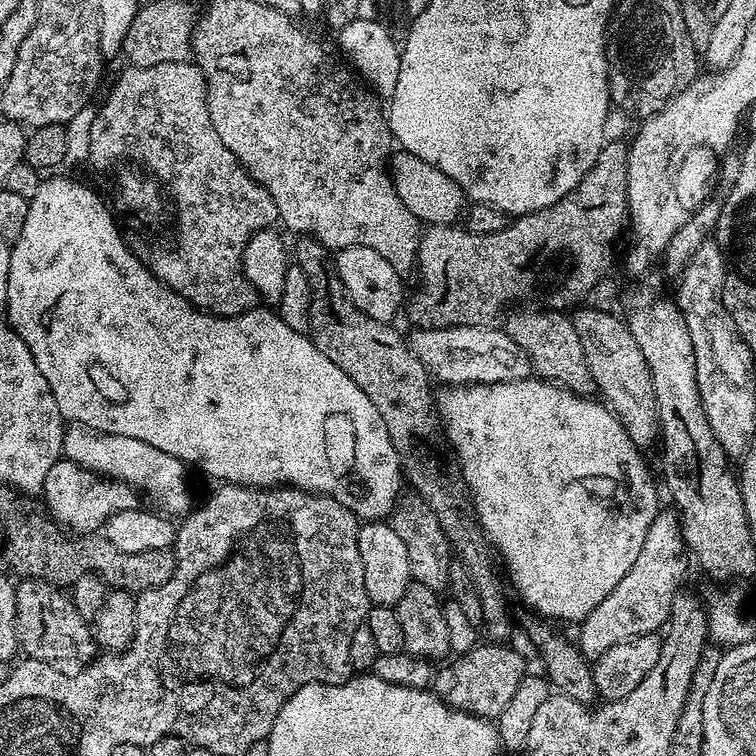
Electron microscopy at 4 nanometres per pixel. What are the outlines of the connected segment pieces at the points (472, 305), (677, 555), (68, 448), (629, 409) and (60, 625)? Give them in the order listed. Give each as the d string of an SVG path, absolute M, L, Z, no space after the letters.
M609 139L604 148L598 154L594 166L558 202L546 206L537 212L528 212L525 216L517 216L506 226L506 230L498 230L498 234L478 234L477 232L468 231L467 227L457 226L456 224L433 224L425 227L420 234L420 245L416 251L416 262L418 273L420 272L420 289L416 293L411 293L410 299L406 304L406 316L412 326L416 328L449 328L450 326L478 326L487 328L495 325L496 315L503 310L507 304L512 304L515 300L520 300L523 296L528 296L531 292L545 292L548 295L547 307L552 310L570 310L575 309L596 288L596 283L603 278L608 272L608 267L612 264L612 247L616 244L616 239L620 236L620 231L625 230L626 221L629 219L628 196L627 196L627 160L629 145L620 140Z
M670 508L659 509L642 542L642 551L634 565L630 566L629 573L606 598L602 598L602 602L598 602L596 609L584 617L579 625L578 647L585 657L597 658L618 643L633 637L659 633L667 625L673 598L681 589L688 568L682 557L685 554L686 545L681 534L679 515Z
M69 423L64 429L64 451L63 459L74 462L91 472L97 472L99 476L106 476L109 480L120 480L123 484L130 484L139 490L145 497L164 504L163 511L168 514L180 512L184 514L193 507L192 492L188 489L188 472L184 461L150 446L146 442L138 442L138 438L122 438L118 434L106 434L105 432L95 432L93 428L87 428L81 424Z
M582 309L575 311L572 321L582 341L583 354L590 367L591 377L594 378L597 393L615 414L636 448L647 450L657 443L660 433L657 399L654 398L649 364L621 317L618 319L604 310Z
M35 578L16 584L16 638L19 651L30 660L88 662L98 652L93 629L85 616L78 614L71 595L63 587Z

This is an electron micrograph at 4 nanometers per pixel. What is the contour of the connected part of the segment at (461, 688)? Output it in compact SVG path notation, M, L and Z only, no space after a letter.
M480 642L468 652L452 658L456 660L449 659L443 665L445 668L437 671L431 691L454 710L469 712L471 716L483 716L489 722L495 721L502 710L506 710L510 698L514 698L514 690L518 690L526 675L523 658L508 646L504 642Z

